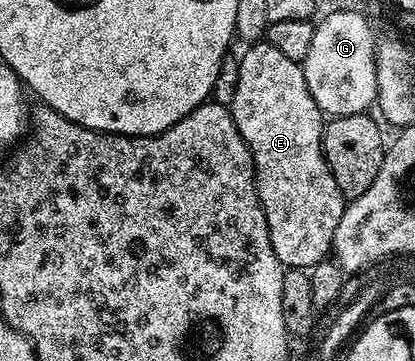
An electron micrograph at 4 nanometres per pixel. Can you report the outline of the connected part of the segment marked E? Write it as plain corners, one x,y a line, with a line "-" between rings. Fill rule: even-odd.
266,40
248,45
245,50
239,58
240,76
229,109
255,165
257,196
265,212
269,240
277,260
284,268
310,268
332,253
331,241
345,205
337,180
333,180
333,172
329,172
329,164
323,155
325,115
317,108
309,84
305,84
300,63
289,60
289,56
283,55

